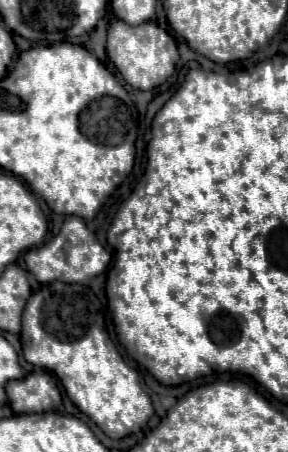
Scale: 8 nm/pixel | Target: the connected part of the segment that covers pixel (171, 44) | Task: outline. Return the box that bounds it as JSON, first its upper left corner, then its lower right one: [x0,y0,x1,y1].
[108,20,179,90]

